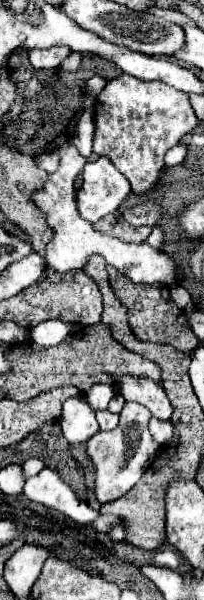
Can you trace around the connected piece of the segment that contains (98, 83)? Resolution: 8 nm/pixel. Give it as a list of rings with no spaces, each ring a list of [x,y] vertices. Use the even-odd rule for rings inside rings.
[[[92,76],[92,78],[86,82],[86,92],[88,92],[90,96],[98,96],[104,86],[106,86],[106,80],[104,80],[102,76]]]

